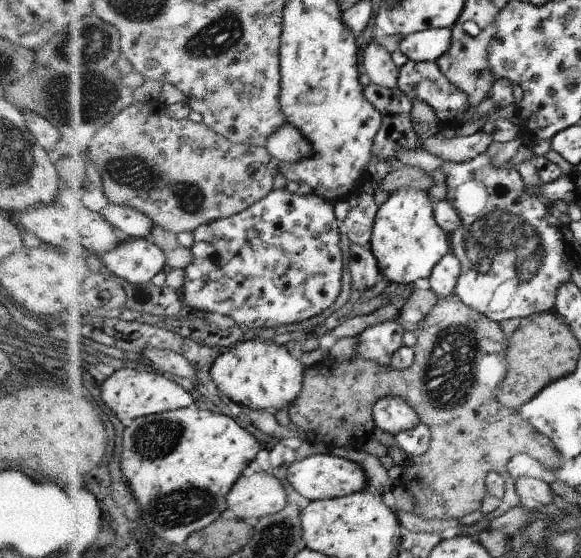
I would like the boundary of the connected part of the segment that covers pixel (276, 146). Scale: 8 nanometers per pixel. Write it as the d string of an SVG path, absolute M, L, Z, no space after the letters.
M289 123L269 138L267 148L281 163L301 162L313 156L315 148L311 144L313 142L297 126Z

